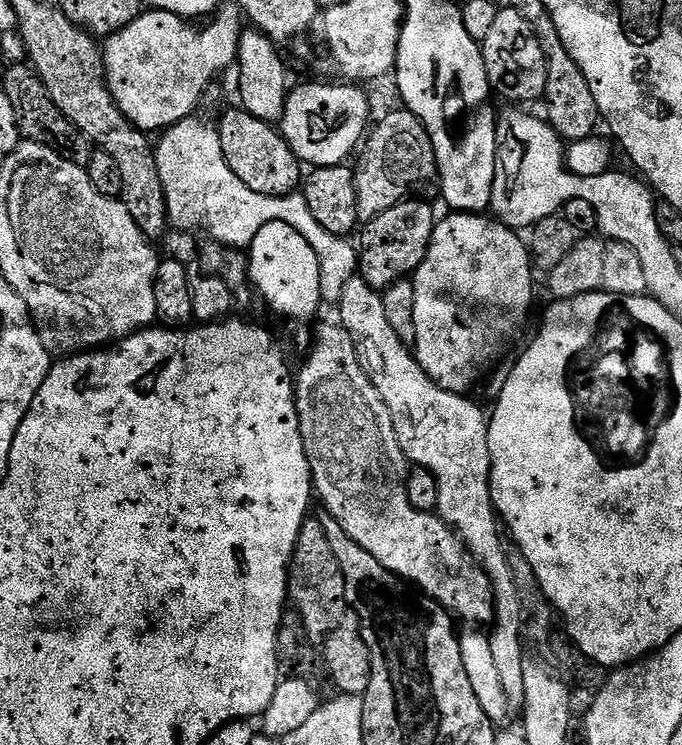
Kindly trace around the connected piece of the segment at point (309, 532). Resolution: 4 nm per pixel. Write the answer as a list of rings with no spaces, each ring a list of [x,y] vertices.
[[[319,518],[305,520],[298,534],[296,549],[292,555],[292,563],[288,566],[288,600],[296,607],[299,623],[317,646],[324,645],[328,636],[338,630],[345,616],[349,615],[346,598],[346,578],[342,578],[342,570],[338,566],[338,558],[334,558],[334,550],[330,546],[330,538],[326,538],[326,530],[322,530]]]

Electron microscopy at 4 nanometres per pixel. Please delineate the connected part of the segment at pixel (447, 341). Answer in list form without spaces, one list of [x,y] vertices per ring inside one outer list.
[[[448,214],[441,219],[432,231],[432,245],[428,247],[426,258],[418,266],[414,274],[412,285],[414,286],[414,355],[422,366],[422,370],[442,390],[447,392],[459,392],[461,394],[471,393],[471,388],[483,381],[501,363],[500,355],[512,344],[512,339],[524,328],[528,320],[528,311],[532,308],[532,272],[534,273],[534,261],[530,255],[527,243],[519,240],[513,229],[507,228],[495,218],[489,218],[484,214]]]

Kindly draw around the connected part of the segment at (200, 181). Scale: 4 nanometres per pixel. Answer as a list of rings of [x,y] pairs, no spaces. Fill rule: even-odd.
[[[196,119],[179,120],[159,137],[160,144],[158,140],[155,145],[158,174],[162,178],[162,190],[168,203],[169,225],[184,232],[204,227],[215,243],[239,249],[240,228],[255,230],[266,226],[271,220],[286,222],[286,226],[294,226],[302,238],[309,240],[314,254],[318,254],[321,299],[325,303],[339,303],[342,290],[359,267],[359,253],[355,245],[318,226],[314,214],[310,214],[306,206],[304,195],[267,196],[250,190],[250,186],[246,186],[246,182],[230,170],[222,154],[219,131],[213,125],[211,128],[206,121]]]

